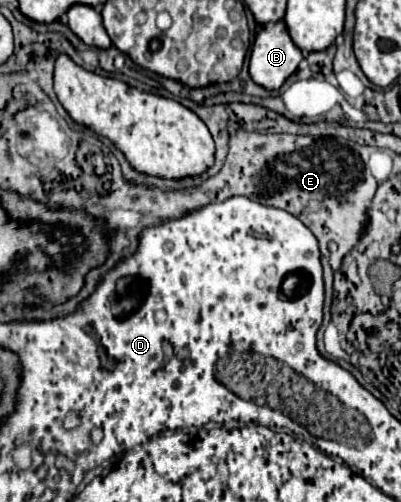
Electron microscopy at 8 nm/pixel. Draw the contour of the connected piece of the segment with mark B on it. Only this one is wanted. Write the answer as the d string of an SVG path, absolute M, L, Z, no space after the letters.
M276 21L256 33L250 55L250 77L266 89L280 89L302 59L304 55L290 39L286 23Z

